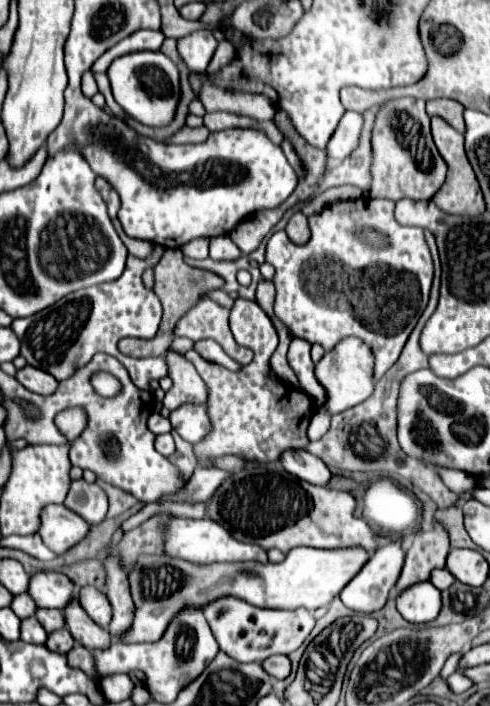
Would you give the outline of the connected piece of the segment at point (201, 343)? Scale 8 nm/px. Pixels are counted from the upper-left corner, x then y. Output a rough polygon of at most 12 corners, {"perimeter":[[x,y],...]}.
{"perimeter":[[198,340],[194,350],[202,358],[240,368],[214,340]]}

